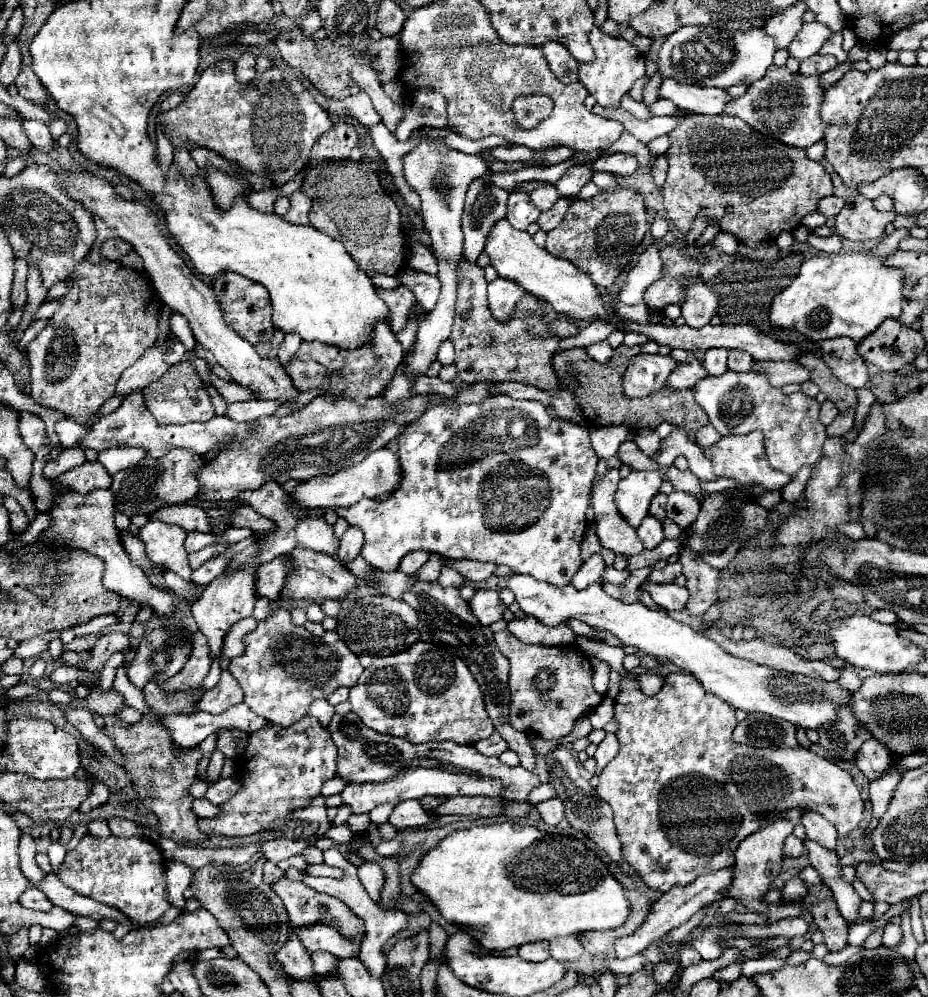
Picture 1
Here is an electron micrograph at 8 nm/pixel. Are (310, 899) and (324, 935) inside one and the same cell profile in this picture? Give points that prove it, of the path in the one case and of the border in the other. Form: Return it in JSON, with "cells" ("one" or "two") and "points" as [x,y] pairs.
{"cells":"two","points":[[296,929],[302,925],[334,925],[334,927],[337,927],[342,933],[346,935],[346,937],[357,939],[360,945]]}

